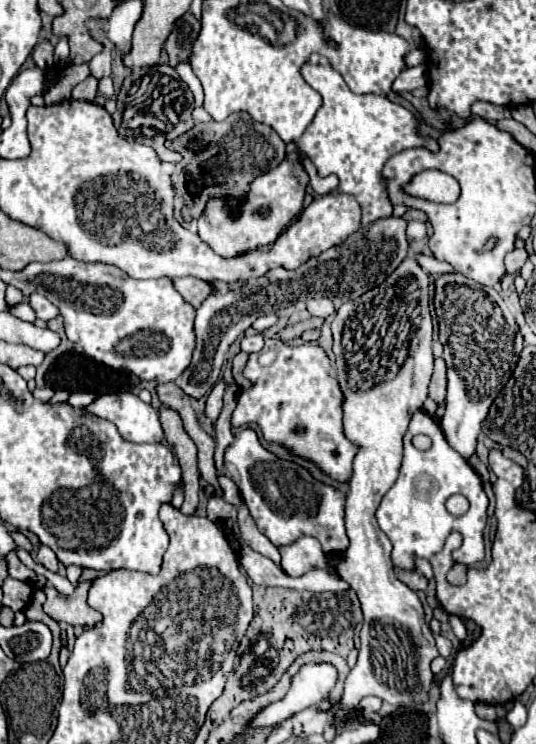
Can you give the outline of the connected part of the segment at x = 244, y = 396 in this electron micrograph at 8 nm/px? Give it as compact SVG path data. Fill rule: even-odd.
M280 339L266 341L266 351L268 349L276 349L276 357L270 365L260 365L258 353L250 355L244 375L254 383L254 387L240 393L232 425L240 427L254 421L262 427L264 439L276 441L304 459L312 459L330 477L348 481L356 447L344 437L342 391L334 391L338 381L330 375L326 353L314 343L288 347ZM296 425L302 425L304 431L296 433Z

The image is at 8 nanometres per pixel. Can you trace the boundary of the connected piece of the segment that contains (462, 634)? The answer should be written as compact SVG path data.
M451 615L449 618L449 624L451 625L455 635L460 642L463 642L467 637L467 631L462 618Z

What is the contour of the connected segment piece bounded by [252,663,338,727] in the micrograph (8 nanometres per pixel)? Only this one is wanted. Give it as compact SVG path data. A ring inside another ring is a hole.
M328 663L304 665L298 671L298 675L292 679L292 687L288 695L282 701L262 709L258 717L254 717L252 727L276 725L308 709L310 705L320 705L326 699L326 695L334 689L336 679L338 679L338 671L334 665L328 665Z

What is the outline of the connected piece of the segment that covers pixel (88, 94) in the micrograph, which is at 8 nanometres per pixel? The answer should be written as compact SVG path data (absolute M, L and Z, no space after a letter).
M88 77L88 83L84 83L84 93L74 93L74 99L92 103L96 97L96 85L98 85L98 81L94 77Z

